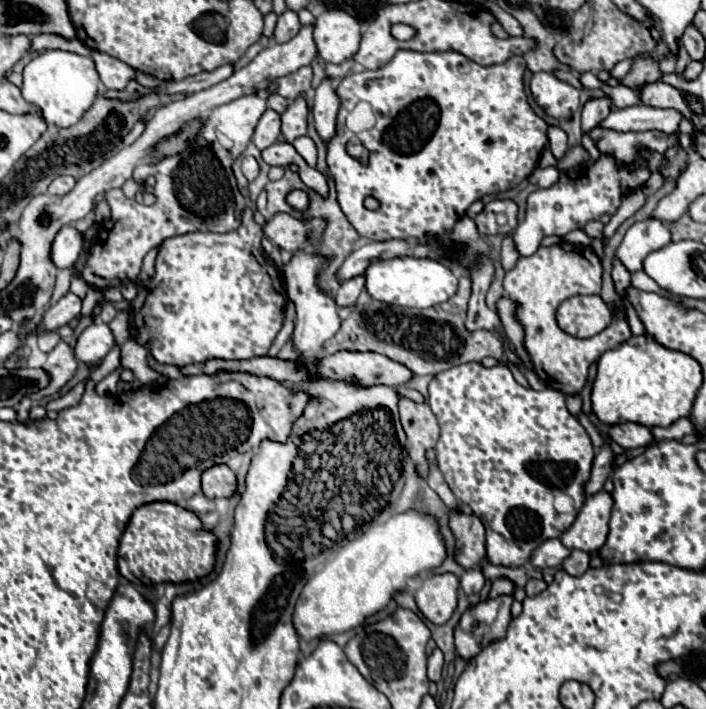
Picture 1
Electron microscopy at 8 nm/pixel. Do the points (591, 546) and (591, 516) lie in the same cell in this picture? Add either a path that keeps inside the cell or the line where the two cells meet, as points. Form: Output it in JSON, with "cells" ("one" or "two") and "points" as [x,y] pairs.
{"cells":"one","points":[[592,531]]}

